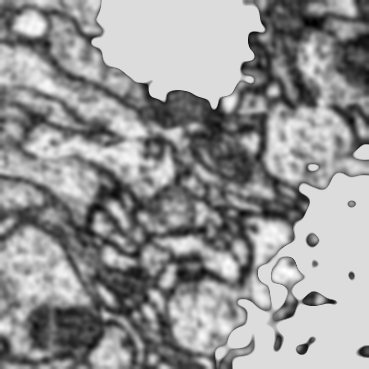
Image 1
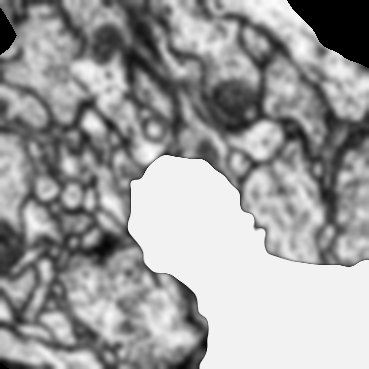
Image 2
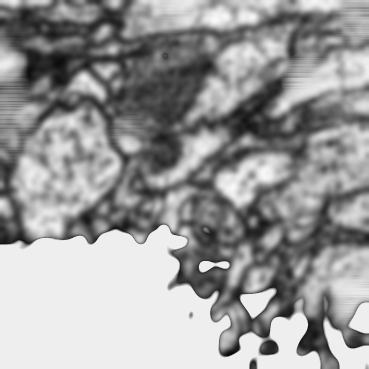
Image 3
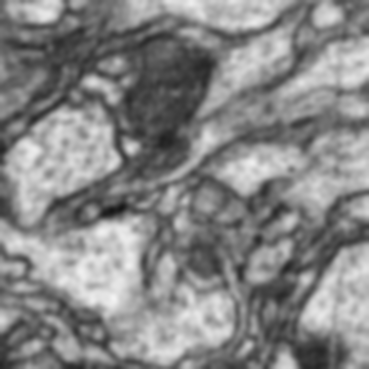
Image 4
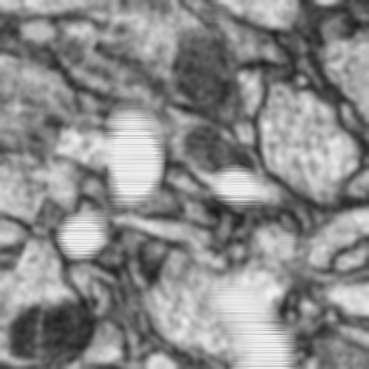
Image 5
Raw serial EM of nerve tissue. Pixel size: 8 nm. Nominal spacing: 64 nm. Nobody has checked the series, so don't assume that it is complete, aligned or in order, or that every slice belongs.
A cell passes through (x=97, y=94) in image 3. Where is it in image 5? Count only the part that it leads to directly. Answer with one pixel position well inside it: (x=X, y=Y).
(x=251, y=84)

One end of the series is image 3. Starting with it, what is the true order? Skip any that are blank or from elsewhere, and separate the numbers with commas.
3, 4, 1, 5, 2

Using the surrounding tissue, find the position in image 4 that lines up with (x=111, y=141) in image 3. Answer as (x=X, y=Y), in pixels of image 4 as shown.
(x=113, y=143)

